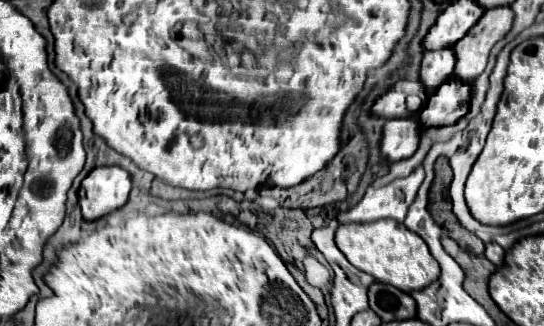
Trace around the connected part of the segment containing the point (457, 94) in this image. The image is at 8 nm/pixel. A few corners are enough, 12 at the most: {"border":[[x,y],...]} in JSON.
{"border":[[448,78],[418,114],[422,128],[452,126],[468,112],[470,86]]}

